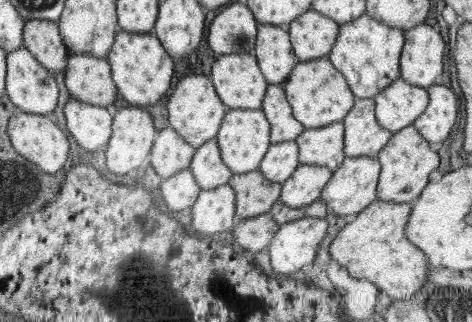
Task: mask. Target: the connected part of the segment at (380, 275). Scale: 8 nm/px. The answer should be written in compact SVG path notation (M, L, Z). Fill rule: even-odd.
M375 200L353 222L339 231L330 244L330 257L346 267L353 279L366 279L385 291L391 299L411 299L427 283L427 256L405 235L412 203Z

